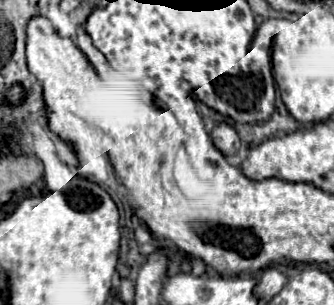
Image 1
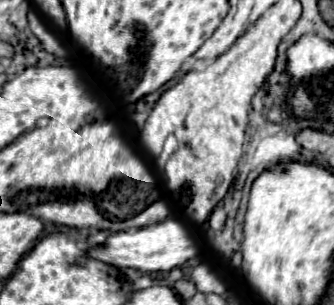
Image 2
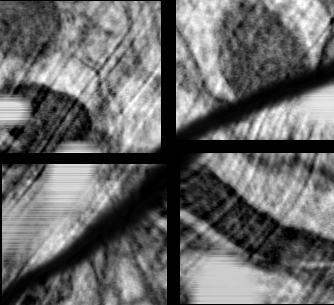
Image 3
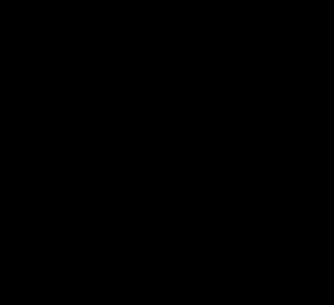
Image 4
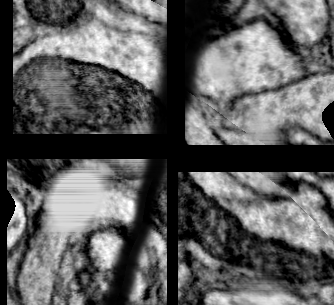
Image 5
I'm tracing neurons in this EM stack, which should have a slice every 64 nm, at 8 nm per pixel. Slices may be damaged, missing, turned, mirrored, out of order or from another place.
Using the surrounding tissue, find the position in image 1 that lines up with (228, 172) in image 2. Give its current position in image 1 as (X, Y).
(134, 197)

